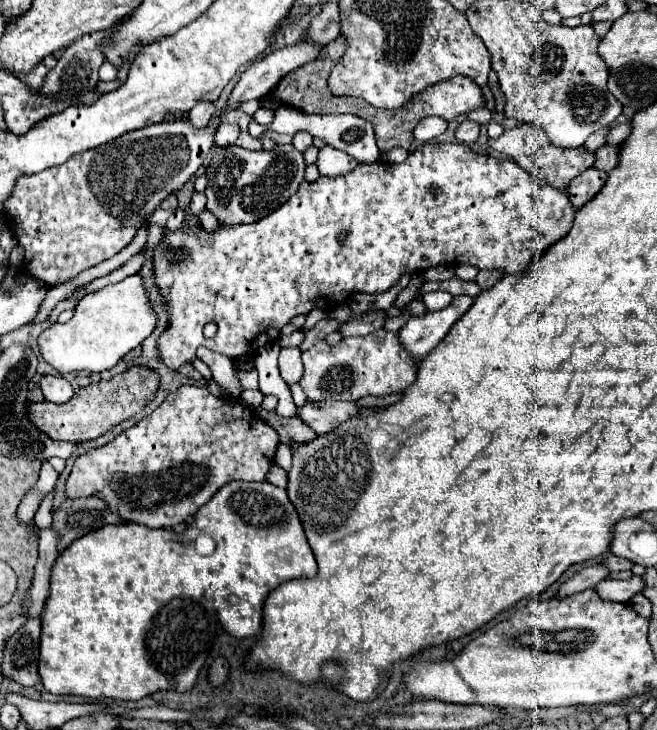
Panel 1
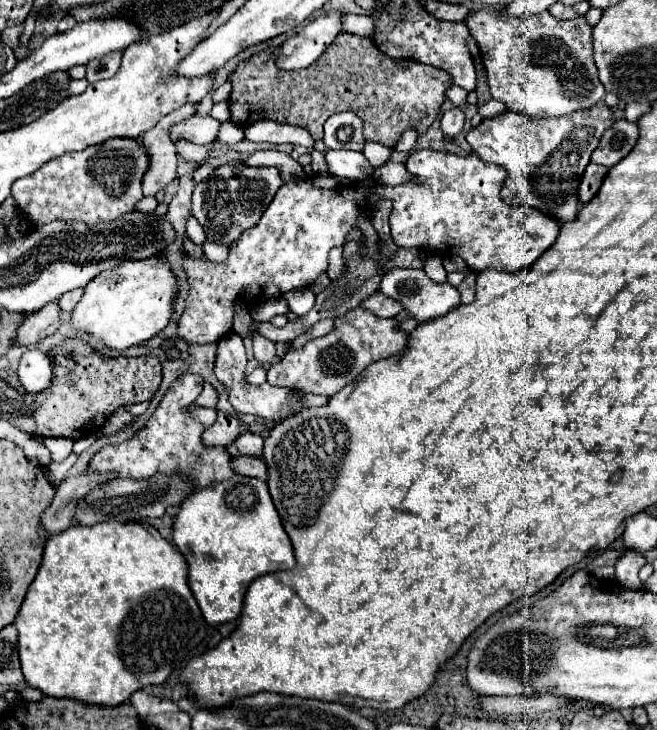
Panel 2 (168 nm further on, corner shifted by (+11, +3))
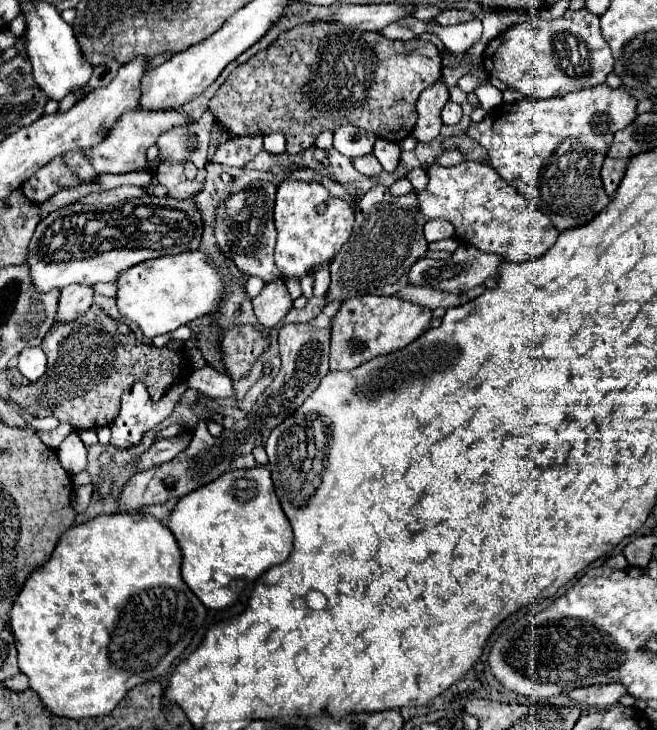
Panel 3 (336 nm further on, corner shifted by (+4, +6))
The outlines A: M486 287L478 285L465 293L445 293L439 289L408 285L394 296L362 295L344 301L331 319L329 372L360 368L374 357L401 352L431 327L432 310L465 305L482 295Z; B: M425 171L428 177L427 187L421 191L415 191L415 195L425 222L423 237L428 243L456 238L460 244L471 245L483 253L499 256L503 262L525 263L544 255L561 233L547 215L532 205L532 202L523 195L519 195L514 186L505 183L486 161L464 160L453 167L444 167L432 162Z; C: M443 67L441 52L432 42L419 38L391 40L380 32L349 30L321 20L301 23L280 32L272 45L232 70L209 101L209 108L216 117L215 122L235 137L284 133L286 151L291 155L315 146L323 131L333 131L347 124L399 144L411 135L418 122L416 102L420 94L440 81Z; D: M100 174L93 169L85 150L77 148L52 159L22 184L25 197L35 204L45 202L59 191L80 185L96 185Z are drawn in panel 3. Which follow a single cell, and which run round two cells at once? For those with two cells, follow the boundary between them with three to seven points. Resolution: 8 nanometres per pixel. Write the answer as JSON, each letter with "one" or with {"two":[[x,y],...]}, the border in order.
{"A":{"two":[[394,296],[413,302],[431,310]]},"B":{"two":[[425,222],[435,218],[444,219],[453,227],[455,237]]},"C":"one","D":{"two":[[61,155],[63,164],[76,177],[79,183]]}}

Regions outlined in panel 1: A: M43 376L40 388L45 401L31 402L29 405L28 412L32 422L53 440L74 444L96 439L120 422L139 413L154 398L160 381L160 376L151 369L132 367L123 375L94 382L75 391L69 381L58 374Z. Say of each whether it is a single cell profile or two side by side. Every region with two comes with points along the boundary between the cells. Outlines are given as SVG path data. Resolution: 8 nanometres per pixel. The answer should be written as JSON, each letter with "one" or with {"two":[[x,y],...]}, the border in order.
{"A":{"two":[[75,391],[66,402],[56,403],[45,400]]}}

